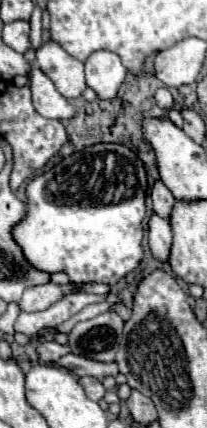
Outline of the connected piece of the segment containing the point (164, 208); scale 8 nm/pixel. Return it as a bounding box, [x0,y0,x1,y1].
[151,180,175,218]

